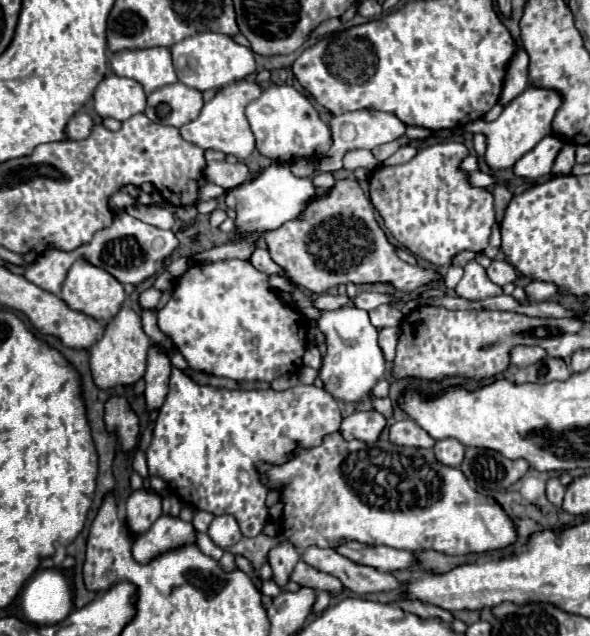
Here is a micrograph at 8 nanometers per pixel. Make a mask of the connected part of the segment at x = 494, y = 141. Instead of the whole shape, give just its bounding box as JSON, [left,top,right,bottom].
[464,87,562,171]

